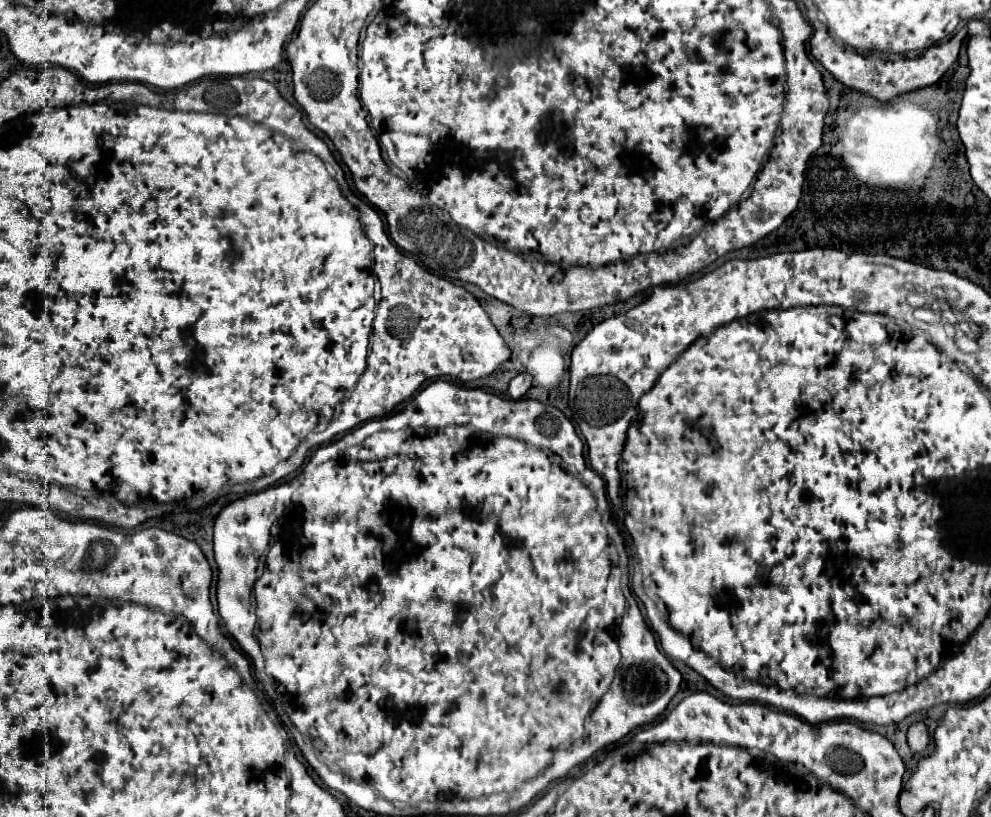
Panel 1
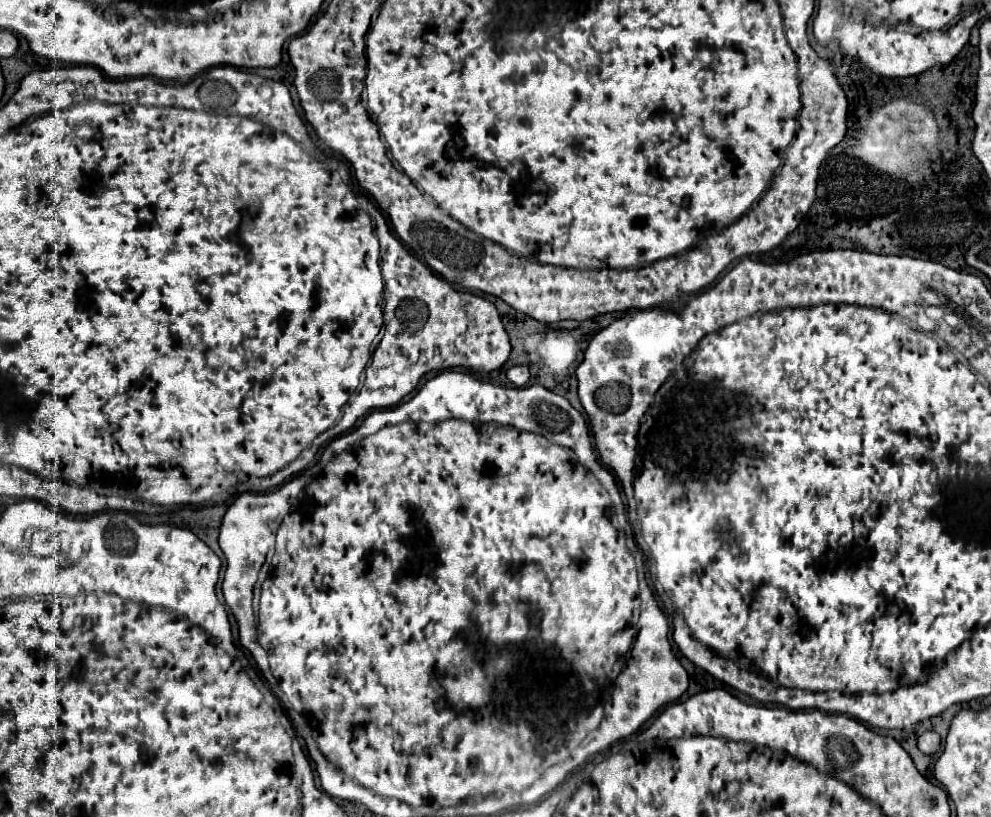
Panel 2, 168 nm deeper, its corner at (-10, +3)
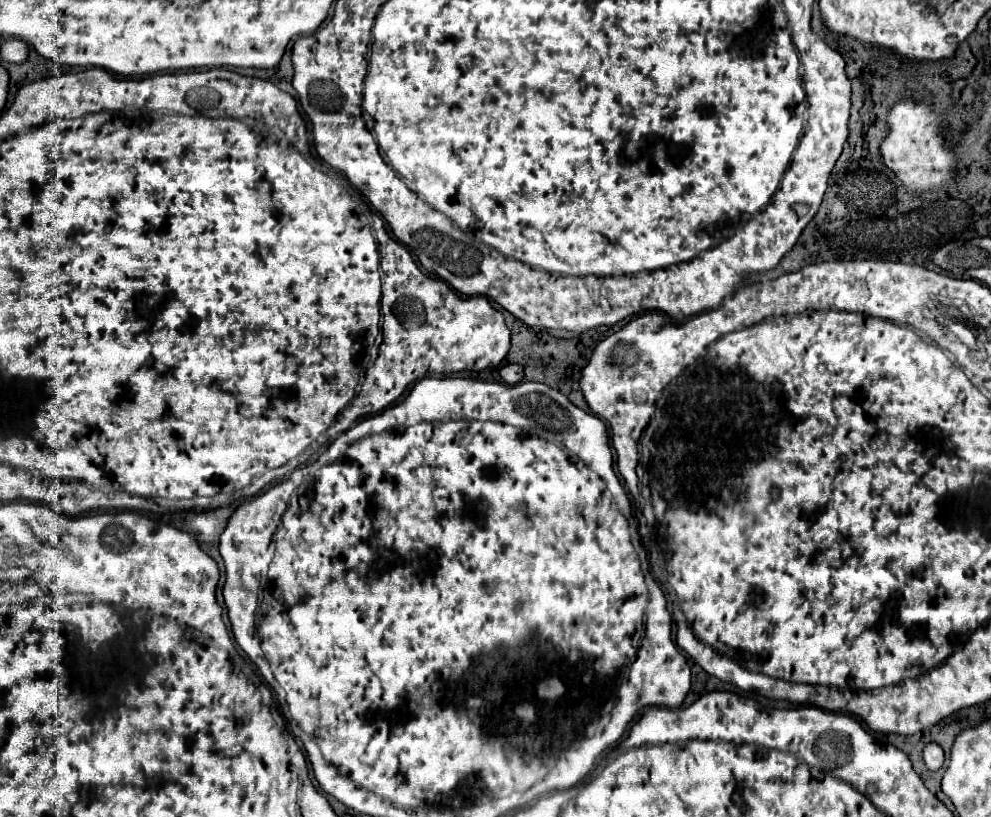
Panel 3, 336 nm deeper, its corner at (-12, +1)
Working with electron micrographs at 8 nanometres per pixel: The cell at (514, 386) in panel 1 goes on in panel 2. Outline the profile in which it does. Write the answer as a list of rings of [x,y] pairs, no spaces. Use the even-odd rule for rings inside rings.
[[[523,365],[523,367],[511,367],[509,371],[507,371],[507,377],[509,377],[509,381],[515,385],[515,387],[525,387],[527,383],[529,383],[529,379],[531,379],[531,375],[529,375],[529,369]]]

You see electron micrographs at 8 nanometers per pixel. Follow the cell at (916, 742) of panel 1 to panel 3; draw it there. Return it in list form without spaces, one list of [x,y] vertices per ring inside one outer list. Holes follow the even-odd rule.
[[[929,743],[925,749],[923,749],[923,759],[925,759],[925,765],[929,771],[937,771],[943,767],[943,761],[945,761],[945,753],[943,749],[937,745],[937,743]]]

